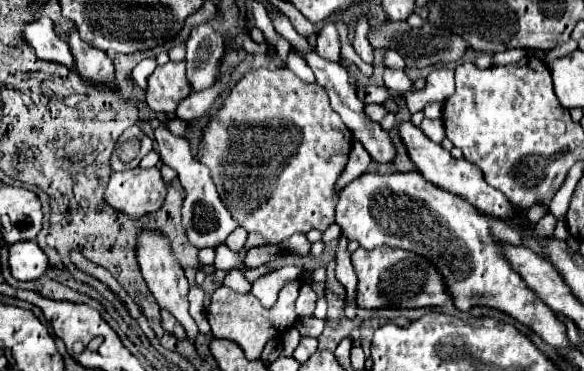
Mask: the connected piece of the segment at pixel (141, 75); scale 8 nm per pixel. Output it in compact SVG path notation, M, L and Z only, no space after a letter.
M143 59L139 65L133 67L133 71L129 73L129 79L145 91L145 89L147 89L147 79L149 79L149 75L155 71L155 67L157 67L155 59Z

